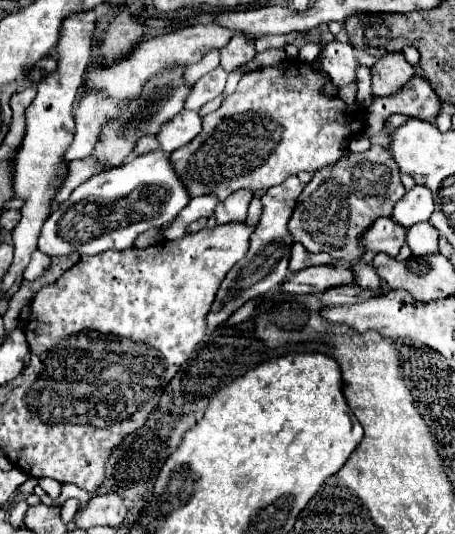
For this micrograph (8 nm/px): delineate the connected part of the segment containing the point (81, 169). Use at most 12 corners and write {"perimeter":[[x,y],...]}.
{"perimeter":[[96,157],[70,163],[70,179],[58,193],[58,203],[70,197],[70,191],[104,171]]}

